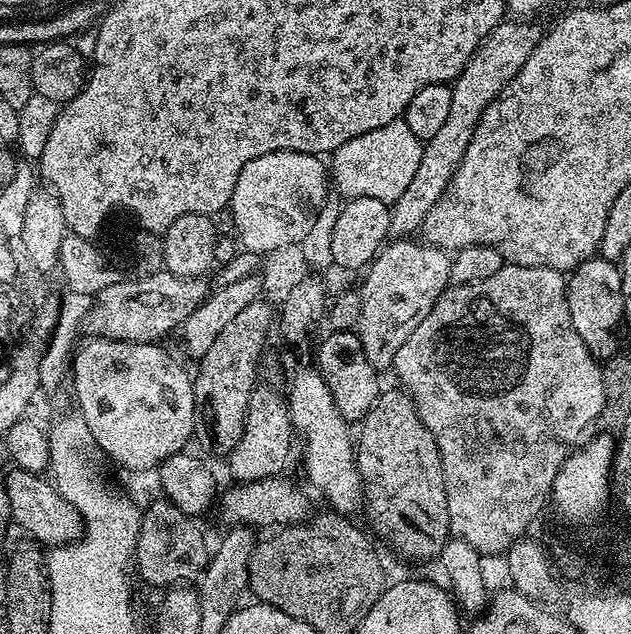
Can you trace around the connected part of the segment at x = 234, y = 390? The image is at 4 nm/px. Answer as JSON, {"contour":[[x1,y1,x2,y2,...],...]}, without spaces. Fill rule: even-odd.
{"contour":[[265,298,257,299,242,311,222,331,218,338,207,349,207,354,196,361,197,376,192,377,193,397,195,398,195,418,193,419,193,436,195,444,202,448,202,453,210,452,213,456,228,457,231,450,243,438,243,426,247,418,247,410,251,402,251,394,258,387,257,363,265,352,265,343,269,340,269,327,275,324,275,308,265,301]]}

